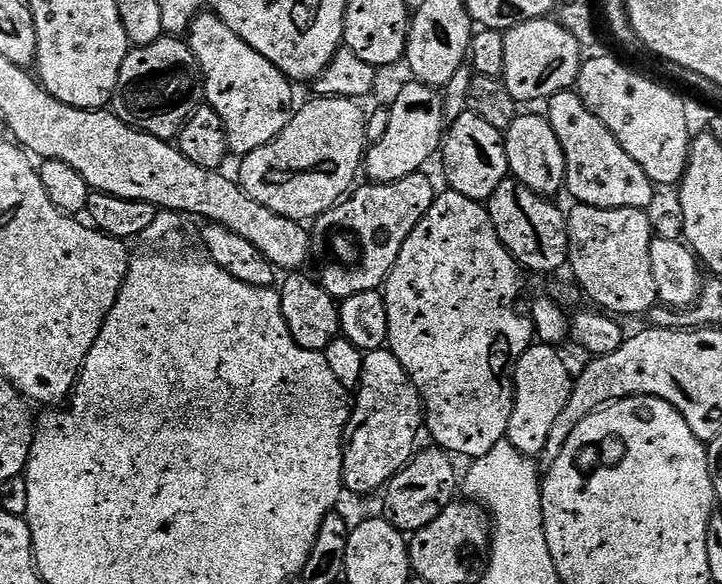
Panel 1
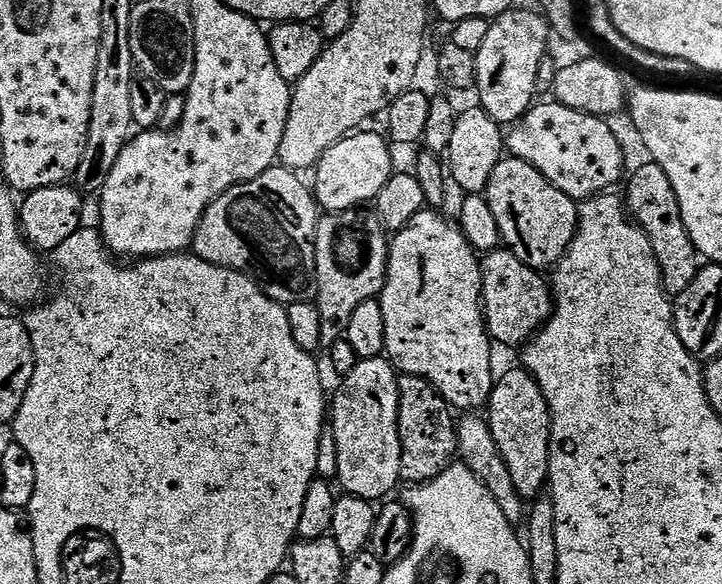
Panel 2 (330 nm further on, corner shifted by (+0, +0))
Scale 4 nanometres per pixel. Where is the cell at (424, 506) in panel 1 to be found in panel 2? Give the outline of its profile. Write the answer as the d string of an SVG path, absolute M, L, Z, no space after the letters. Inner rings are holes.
M401 375L399 381L400 478L401 481L407 482L409 485L429 484L457 459L457 421L452 420L453 409L441 398L438 390L430 381L406 375Z

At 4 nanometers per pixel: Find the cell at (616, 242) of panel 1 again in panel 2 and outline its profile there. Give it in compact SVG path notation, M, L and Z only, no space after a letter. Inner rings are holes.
M645 162L630 176L627 177L626 207L633 221L650 238L662 270L664 290L669 297L675 298L682 294L682 290L686 290L686 286L690 286L690 282L694 282L702 267L702 257L686 230L686 222L682 222L682 210L678 206L674 186L670 186L670 178L666 178L666 170L657 164Z

